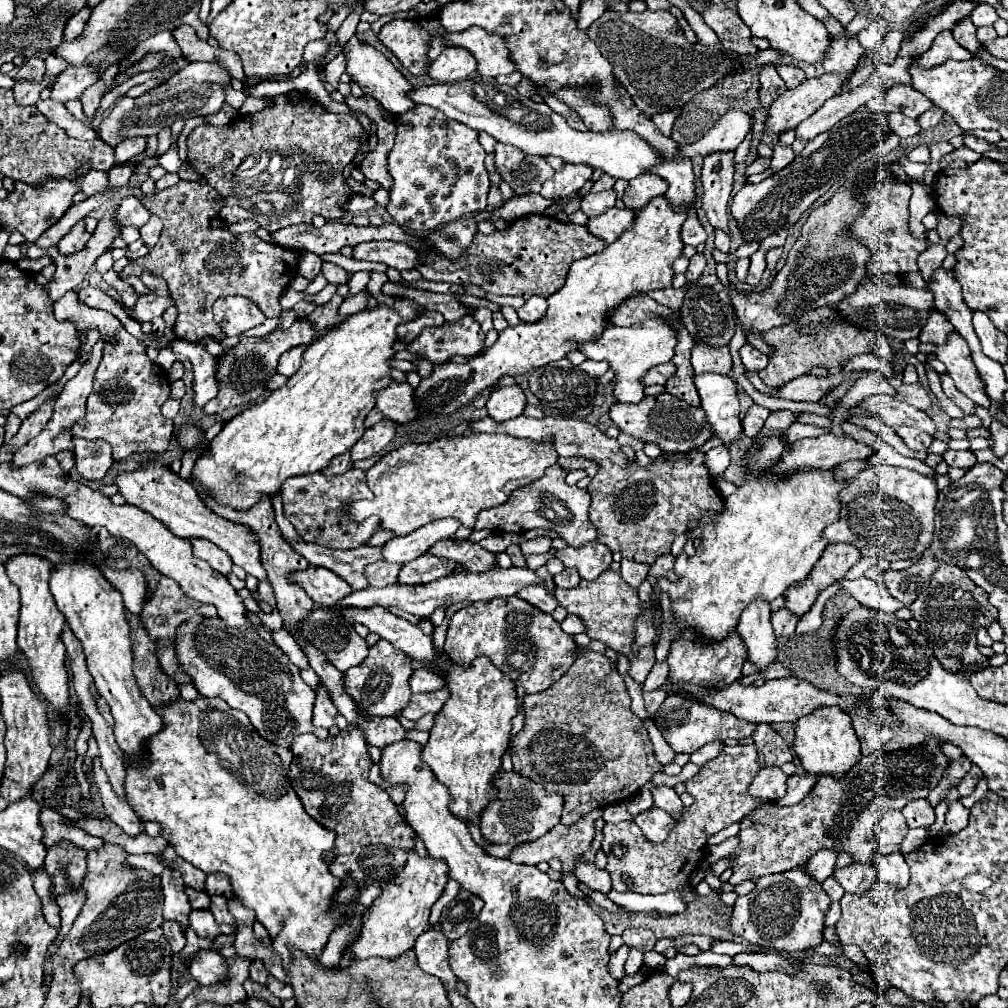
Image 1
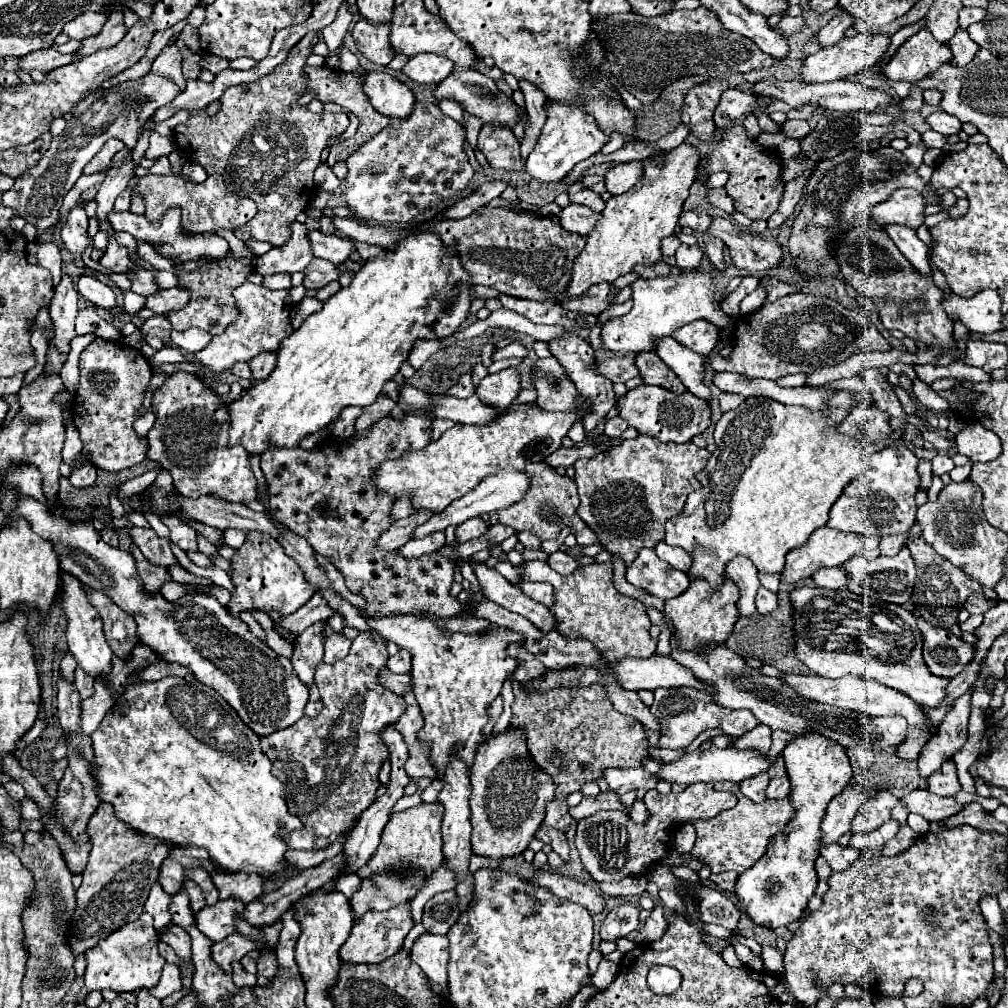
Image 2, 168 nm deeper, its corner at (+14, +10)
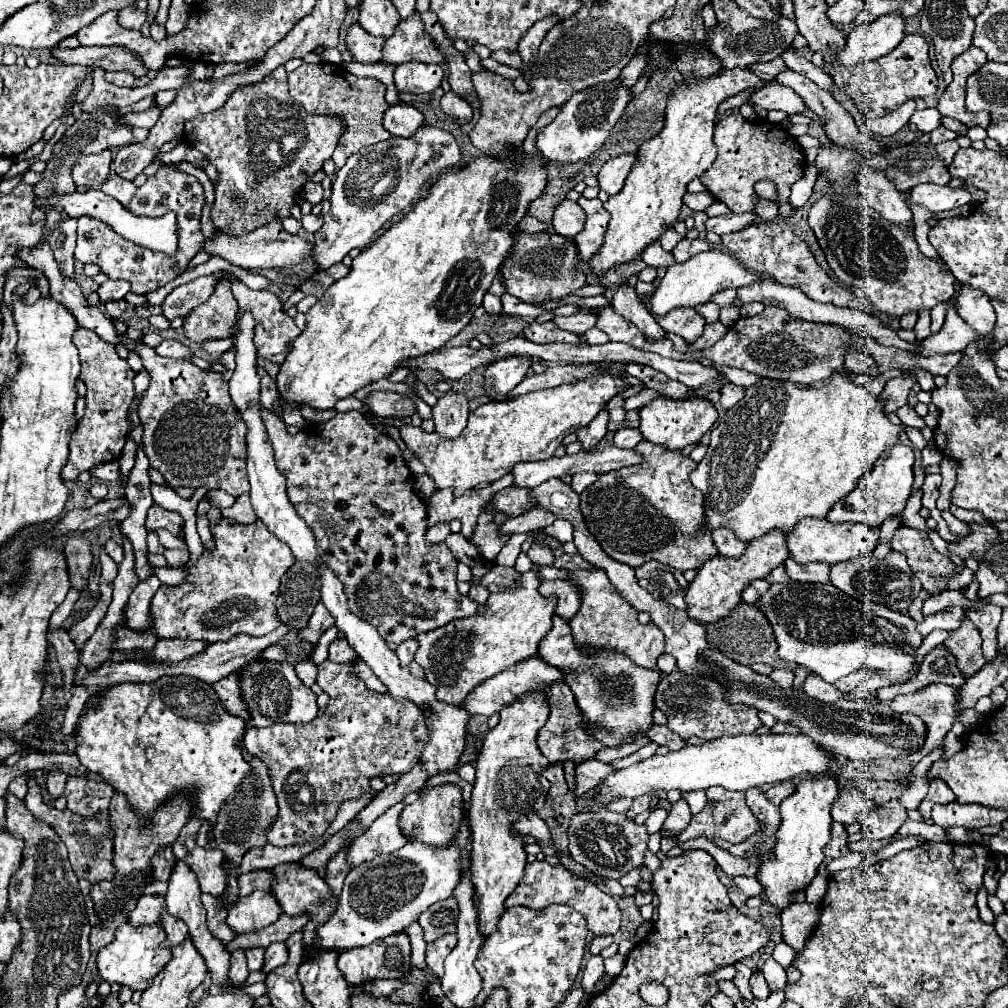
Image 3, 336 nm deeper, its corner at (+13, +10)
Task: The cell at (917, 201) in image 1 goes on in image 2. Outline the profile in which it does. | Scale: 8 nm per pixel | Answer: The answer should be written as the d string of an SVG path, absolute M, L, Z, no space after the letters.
M918 144L918 146L908 146L906 150L902 150L902 156L910 162L910 166L918 168L922 164L924 152L926 152L926 146L924 144Z

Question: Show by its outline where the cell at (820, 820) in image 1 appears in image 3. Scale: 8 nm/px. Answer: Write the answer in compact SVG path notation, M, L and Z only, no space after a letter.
M715 786L707 790L707 806L691 818L691 824L679 834L679 840L691 840L697 836L719 836L731 844L737 844L747 840L757 830L759 830L759 822L745 804L745 792L729 792L725 788Z

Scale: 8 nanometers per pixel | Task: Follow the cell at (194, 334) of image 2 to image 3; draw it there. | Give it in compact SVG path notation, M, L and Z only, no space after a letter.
M225 338L225 340L211 340L211 342L201 344L201 348L205 348L209 354L219 356L219 354L223 354L225 350L233 348L233 340L231 338Z

